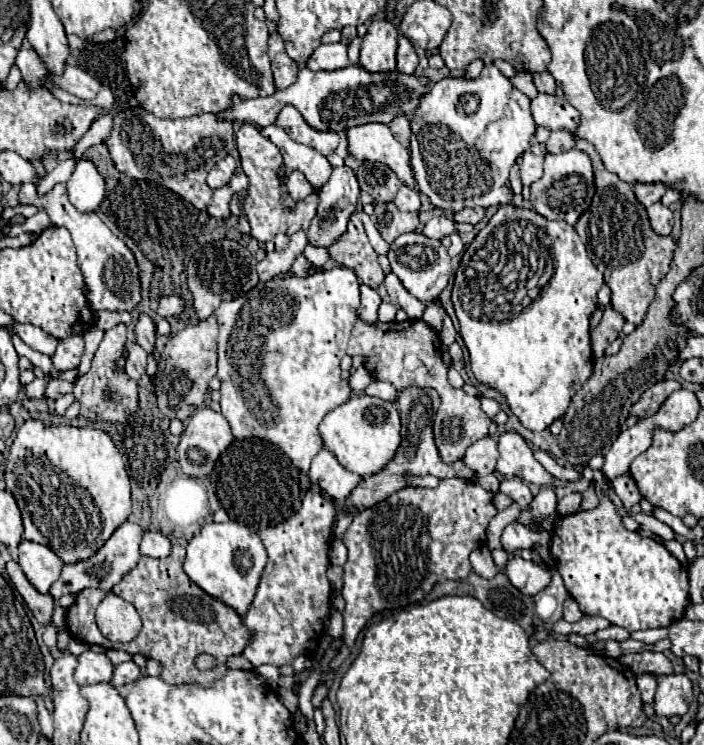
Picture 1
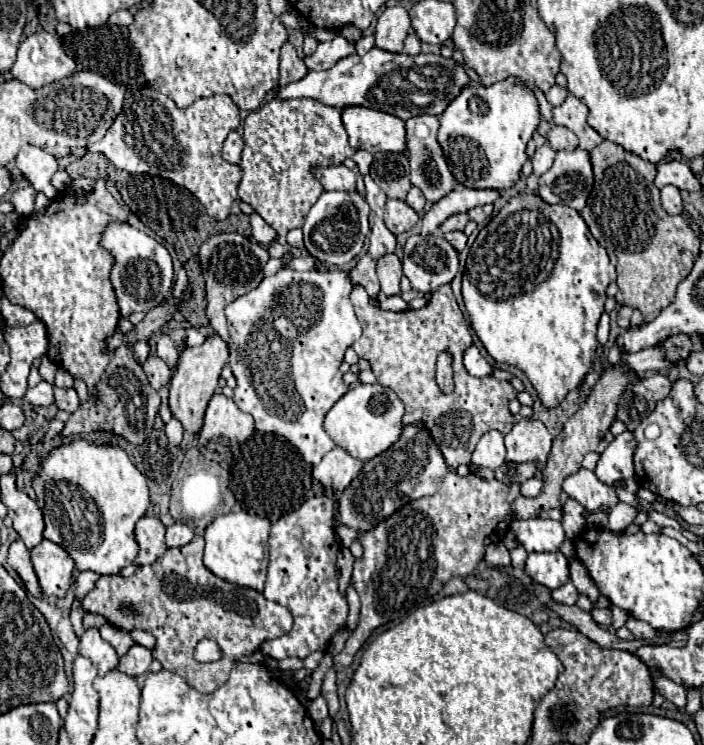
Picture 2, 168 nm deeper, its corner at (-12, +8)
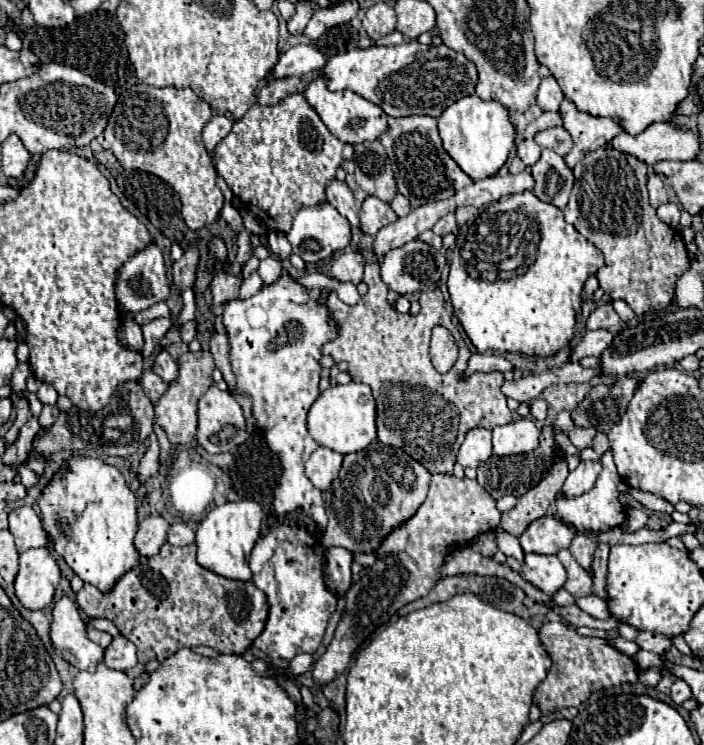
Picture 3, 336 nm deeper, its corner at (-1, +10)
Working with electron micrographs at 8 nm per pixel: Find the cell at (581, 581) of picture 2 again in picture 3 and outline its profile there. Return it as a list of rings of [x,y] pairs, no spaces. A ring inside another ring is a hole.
[[[587,595],[587,597],[579,597],[577,599],[577,605],[589,613],[591,617],[595,619],[609,619],[609,609],[607,609],[607,601],[605,599],[599,599],[597,595]]]

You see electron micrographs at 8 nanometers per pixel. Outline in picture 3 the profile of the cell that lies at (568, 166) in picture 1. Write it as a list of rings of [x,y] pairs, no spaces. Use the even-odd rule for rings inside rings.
[[[543,149],[539,161],[531,167],[531,173],[535,177],[535,195],[545,203],[563,209],[573,187],[573,171],[565,165],[563,157],[551,149]]]

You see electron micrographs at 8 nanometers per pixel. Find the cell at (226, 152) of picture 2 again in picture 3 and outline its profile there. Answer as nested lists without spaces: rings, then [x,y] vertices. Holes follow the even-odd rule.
[[[213,115],[213,117],[209,119],[209,123],[203,127],[203,133],[201,133],[207,151],[213,151],[215,145],[217,145],[223,137],[227,137],[227,133],[231,131],[231,125],[233,125],[233,121],[227,119],[225,115]]]

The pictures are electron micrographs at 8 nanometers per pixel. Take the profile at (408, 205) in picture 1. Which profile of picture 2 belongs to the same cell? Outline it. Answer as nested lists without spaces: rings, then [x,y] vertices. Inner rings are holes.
[[[412,187],[410,191],[408,191],[408,197],[406,197],[406,203],[414,209],[414,211],[418,211],[420,215],[424,215],[424,207],[426,207],[426,199],[424,199],[424,195],[422,195],[422,191],[418,189],[418,187]]]

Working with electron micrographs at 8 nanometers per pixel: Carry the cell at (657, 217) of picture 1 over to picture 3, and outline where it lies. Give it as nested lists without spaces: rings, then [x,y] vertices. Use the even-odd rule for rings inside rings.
[[[649,167],[649,181],[647,181],[647,189],[649,189],[649,199],[653,207],[659,207],[663,203],[667,203],[667,191],[663,181],[659,179],[659,175],[653,171],[653,167]]]

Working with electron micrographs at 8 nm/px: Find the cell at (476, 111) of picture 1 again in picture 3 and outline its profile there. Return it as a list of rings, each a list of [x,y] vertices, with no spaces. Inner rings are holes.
[[[471,95],[455,101],[441,113],[439,135],[445,151],[457,161],[457,165],[473,181],[479,181],[495,175],[503,167],[515,141],[515,127],[511,125],[509,113],[501,103],[481,101],[477,95]]]

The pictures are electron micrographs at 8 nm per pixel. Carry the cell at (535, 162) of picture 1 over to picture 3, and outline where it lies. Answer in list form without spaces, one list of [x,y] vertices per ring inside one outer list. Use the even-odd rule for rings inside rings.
[[[523,139],[517,145],[517,155],[525,165],[535,165],[537,159],[541,157],[541,147],[533,139]]]

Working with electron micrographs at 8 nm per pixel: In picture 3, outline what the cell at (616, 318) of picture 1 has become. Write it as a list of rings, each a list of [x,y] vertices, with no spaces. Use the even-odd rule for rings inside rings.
[[[603,303],[591,311],[587,317],[587,329],[607,329],[611,333],[619,333],[623,329],[623,321],[611,307],[611,303]]]

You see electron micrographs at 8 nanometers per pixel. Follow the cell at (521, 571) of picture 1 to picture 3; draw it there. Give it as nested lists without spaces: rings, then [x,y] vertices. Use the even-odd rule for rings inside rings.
[[[529,553],[523,561],[523,577],[549,597],[555,595],[567,581],[567,571],[557,555]]]

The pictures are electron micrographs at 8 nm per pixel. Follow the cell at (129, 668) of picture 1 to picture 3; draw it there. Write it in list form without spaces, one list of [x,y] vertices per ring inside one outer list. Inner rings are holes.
[[[123,635],[115,637],[111,641],[111,645],[105,649],[105,659],[103,663],[111,669],[119,669],[119,671],[127,671],[131,667],[137,665],[137,651],[135,645],[125,639]]]

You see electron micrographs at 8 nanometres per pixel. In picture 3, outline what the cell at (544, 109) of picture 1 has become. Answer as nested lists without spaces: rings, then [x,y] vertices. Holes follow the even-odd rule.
[[[565,99],[561,103],[563,127],[571,133],[575,147],[565,155],[567,167],[575,167],[587,153],[603,147],[615,135],[623,131],[623,127],[611,117],[595,117],[591,113],[579,111],[573,101]]]

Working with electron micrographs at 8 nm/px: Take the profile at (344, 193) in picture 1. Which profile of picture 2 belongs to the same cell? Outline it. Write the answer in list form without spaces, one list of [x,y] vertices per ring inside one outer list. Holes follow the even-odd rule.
[[[324,191],[316,201],[316,205],[310,209],[306,223],[302,225],[306,251],[322,263],[346,265],[360,253],[364,245],[364,239],[370,231],[368,215],[370,215],[370,207],[360,191],[352,191],[352,193]]]

